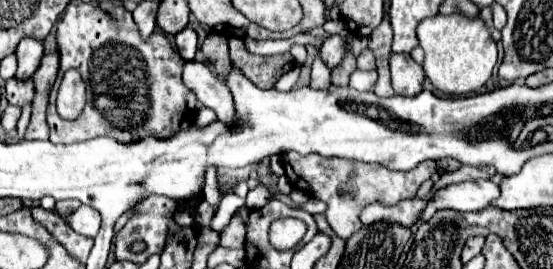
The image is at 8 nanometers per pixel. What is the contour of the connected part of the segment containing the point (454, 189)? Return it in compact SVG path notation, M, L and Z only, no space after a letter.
M492 180L460 182L440 188L434 198L426 204L422 220L427 222L438 210L458 210L458 212L478 212L486 208L494 198L498 198L498 184Z

